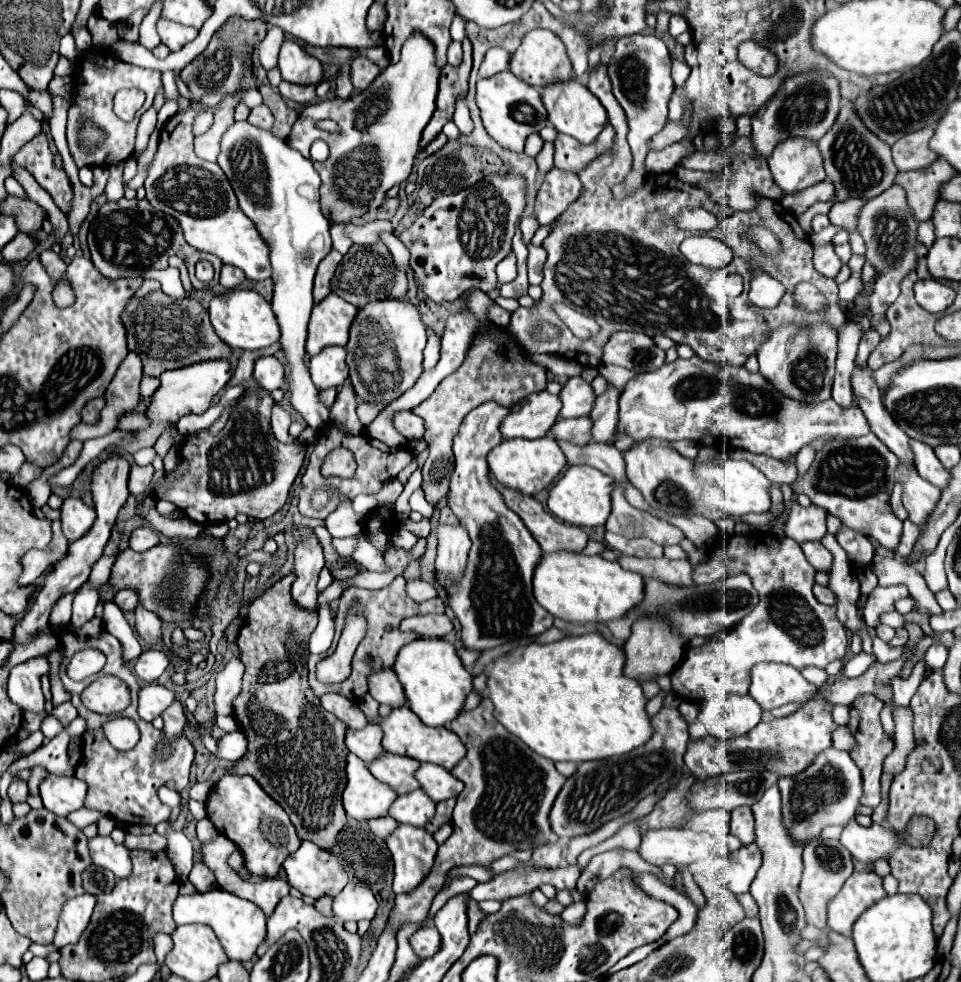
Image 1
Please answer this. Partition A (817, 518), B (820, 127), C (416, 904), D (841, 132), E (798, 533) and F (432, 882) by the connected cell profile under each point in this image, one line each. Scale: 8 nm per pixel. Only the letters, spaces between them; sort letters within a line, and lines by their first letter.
A E
B
C F
D

